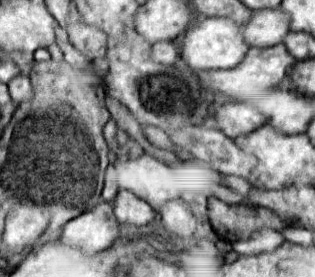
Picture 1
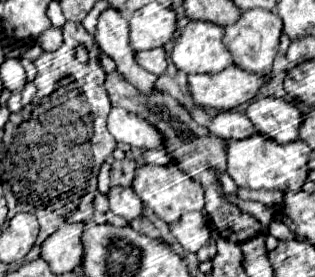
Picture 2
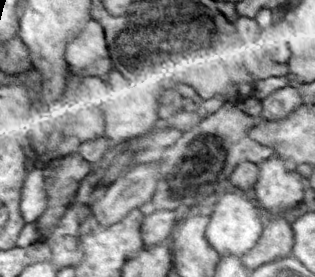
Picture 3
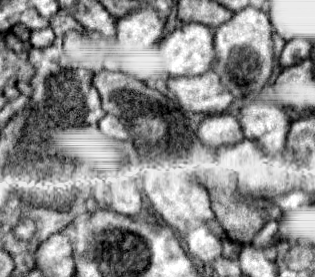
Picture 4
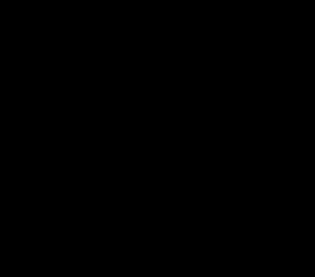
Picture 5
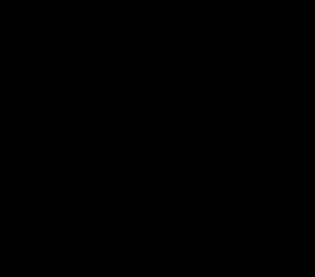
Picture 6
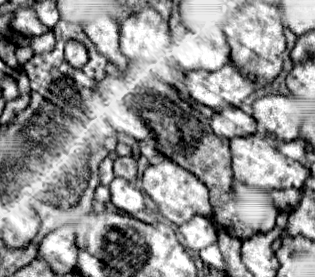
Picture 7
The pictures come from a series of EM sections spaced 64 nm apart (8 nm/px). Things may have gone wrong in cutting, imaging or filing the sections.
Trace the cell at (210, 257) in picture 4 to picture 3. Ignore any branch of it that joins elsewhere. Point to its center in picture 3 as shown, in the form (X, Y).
(90, 127)

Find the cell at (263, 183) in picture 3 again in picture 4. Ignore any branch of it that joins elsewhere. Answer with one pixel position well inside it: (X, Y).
(136, 34)

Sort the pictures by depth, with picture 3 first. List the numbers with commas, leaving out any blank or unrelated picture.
3, 1, 2, 7, 4

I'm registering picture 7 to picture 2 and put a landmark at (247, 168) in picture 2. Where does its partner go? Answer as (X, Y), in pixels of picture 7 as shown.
(252, 163)

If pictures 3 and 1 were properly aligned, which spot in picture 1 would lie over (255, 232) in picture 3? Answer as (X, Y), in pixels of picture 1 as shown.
(217, 21)

